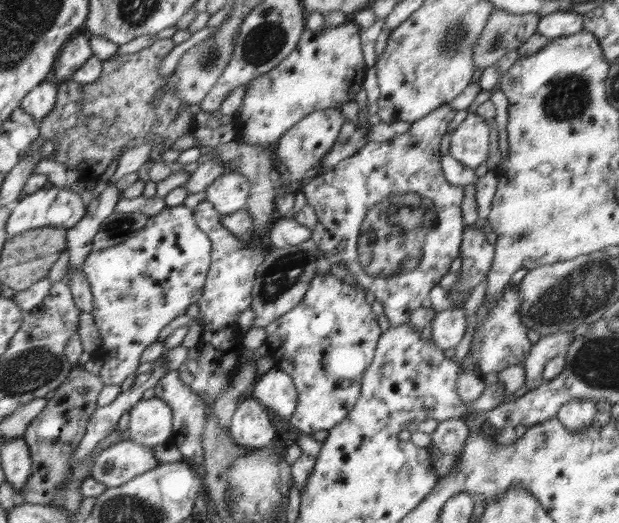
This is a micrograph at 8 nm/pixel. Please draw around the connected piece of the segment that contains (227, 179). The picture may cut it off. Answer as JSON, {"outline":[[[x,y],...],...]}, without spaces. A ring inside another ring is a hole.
{"outline":[[[225,172],[209,188],[204,195],[213,209],[220,215],[231,214],[245,208],[249,199],[250,182],[246,176],[238,172]]]}

